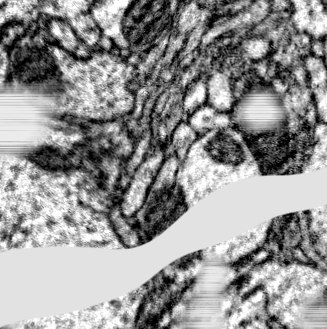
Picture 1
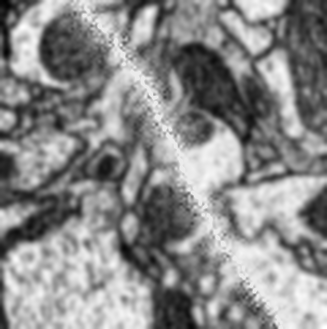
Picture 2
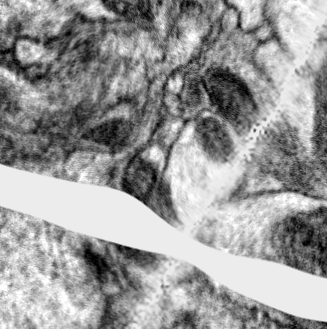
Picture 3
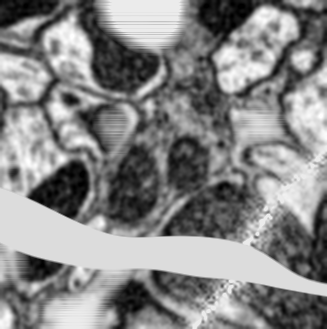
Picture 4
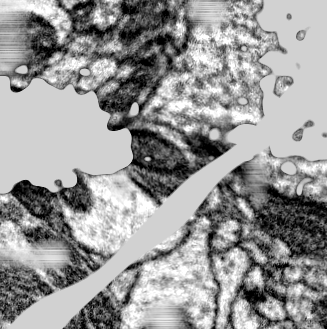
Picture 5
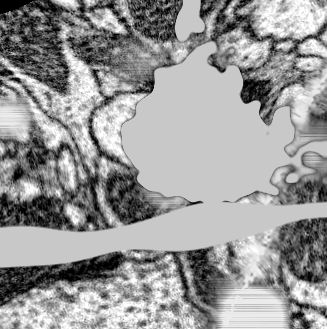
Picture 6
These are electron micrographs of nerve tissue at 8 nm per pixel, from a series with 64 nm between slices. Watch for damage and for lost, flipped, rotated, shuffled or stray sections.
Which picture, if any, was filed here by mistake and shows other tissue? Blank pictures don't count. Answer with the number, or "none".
4

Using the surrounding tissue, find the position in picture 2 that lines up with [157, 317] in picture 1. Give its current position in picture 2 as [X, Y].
[177, 296]

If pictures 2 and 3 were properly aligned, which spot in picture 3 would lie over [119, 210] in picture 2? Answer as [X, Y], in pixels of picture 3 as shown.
[104, 172]

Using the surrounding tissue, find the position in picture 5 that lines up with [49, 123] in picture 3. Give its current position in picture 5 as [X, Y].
[153, 43]

